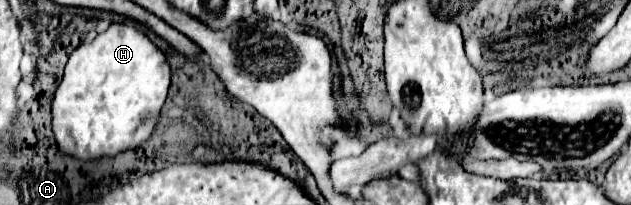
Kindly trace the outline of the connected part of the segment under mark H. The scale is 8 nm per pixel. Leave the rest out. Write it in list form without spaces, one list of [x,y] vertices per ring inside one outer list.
[[[111,24],[91,44],[81,44],[69,56],[69,62],[65,66],[65,76],[51,104],[57,150],[79,162],[115,158],[121,152],[137,150],[143,142],[151,138],[159,122],[169,90],[169,80],[171,80],[171,70],[165,60],[165,54],[159,52],[157,46],[145,34],[127,24]]]

